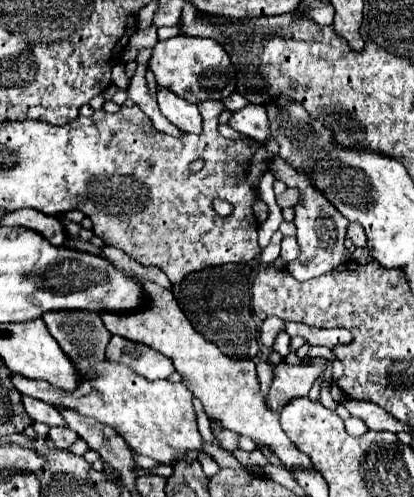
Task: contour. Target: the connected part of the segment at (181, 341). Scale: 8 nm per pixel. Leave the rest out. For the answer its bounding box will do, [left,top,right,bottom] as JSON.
[100,280,314,470]

